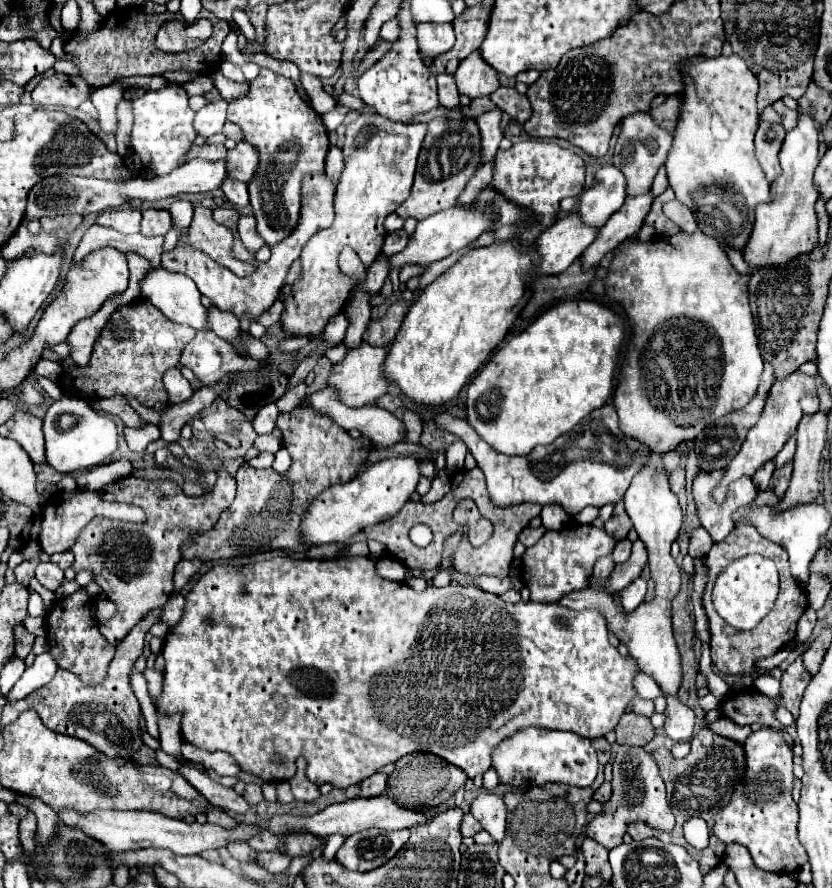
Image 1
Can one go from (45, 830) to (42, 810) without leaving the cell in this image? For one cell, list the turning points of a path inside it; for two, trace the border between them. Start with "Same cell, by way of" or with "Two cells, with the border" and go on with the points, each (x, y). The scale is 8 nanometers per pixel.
Same cell, by way of (42, 821)

